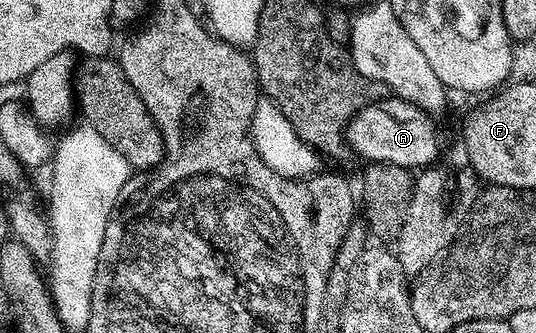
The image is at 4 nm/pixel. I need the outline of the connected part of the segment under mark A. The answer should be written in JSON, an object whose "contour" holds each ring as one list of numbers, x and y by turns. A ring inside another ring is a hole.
{"contour":[[389,96,381,102,370,104,359,110,350,120,346,131,349,151,364,158,365,163,385,162,398,164,402,168,415,171,428,168,440,154,440,134,436,131,433,115,406,100]]}

